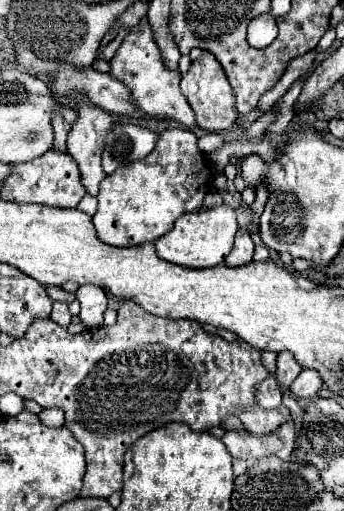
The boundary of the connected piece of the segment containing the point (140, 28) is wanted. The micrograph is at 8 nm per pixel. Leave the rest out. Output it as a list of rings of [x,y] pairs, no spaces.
[[[143,18],[137,26],[129,30],[129,34],[121,40],[121,46],[117,48],[115,56],[109,62],[111,76],[115,76],[119,82],[123,82],[131,92],[131,102],[149,118],[171,118],[181,122],[185,128],[195,126],[195,114],[191,106],[187,104],[185,96],[179,90],[181,72],[171,70],[163,64],[161,52],[153,40],[149,20]]]

